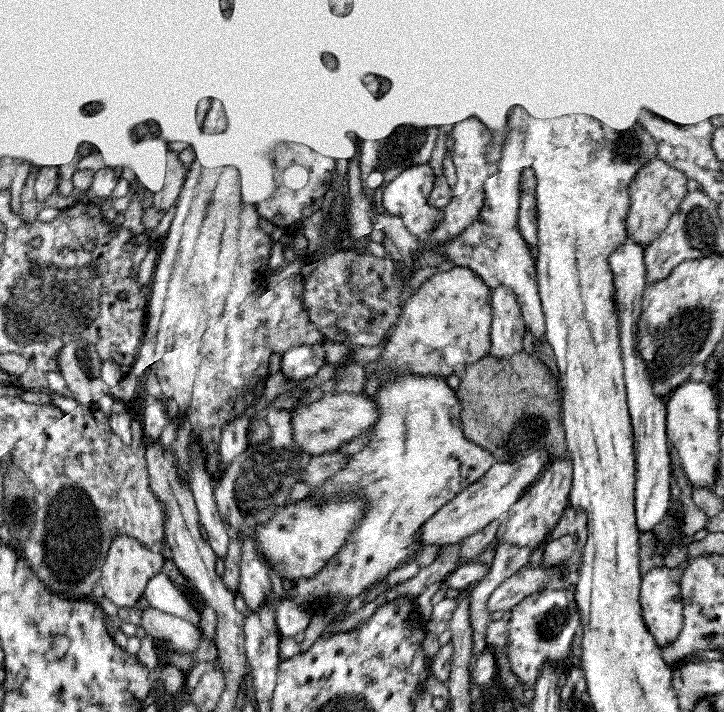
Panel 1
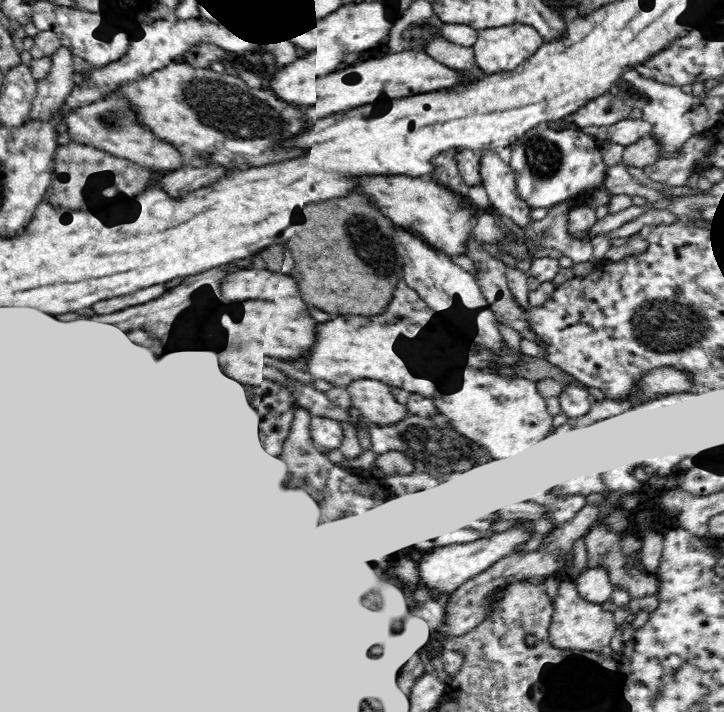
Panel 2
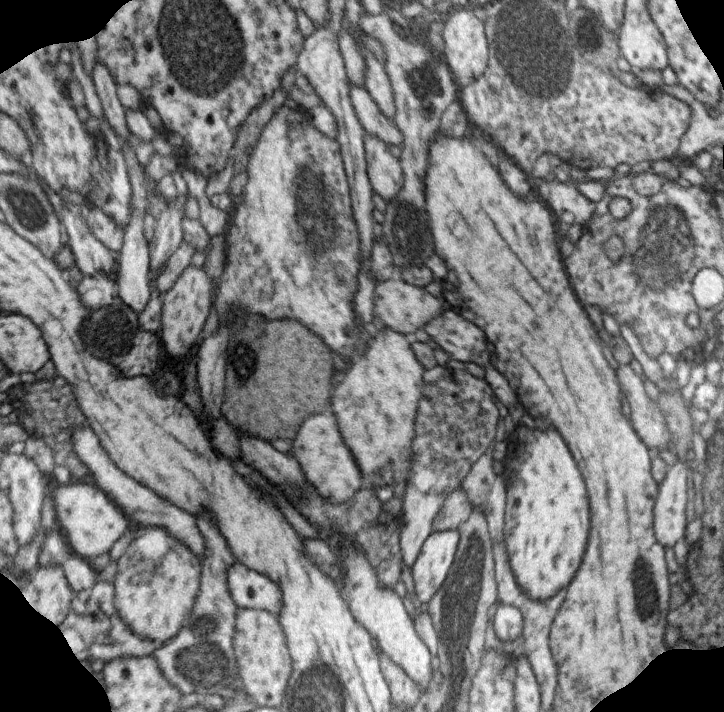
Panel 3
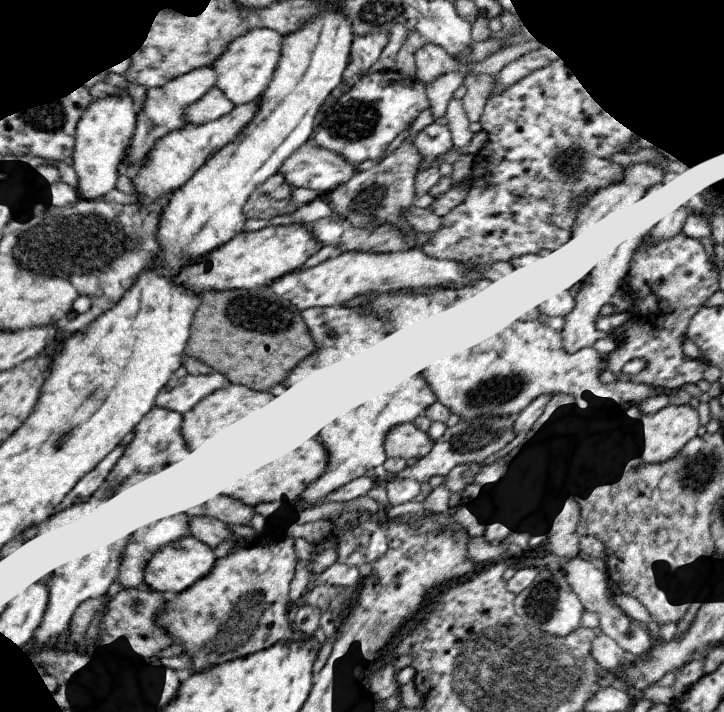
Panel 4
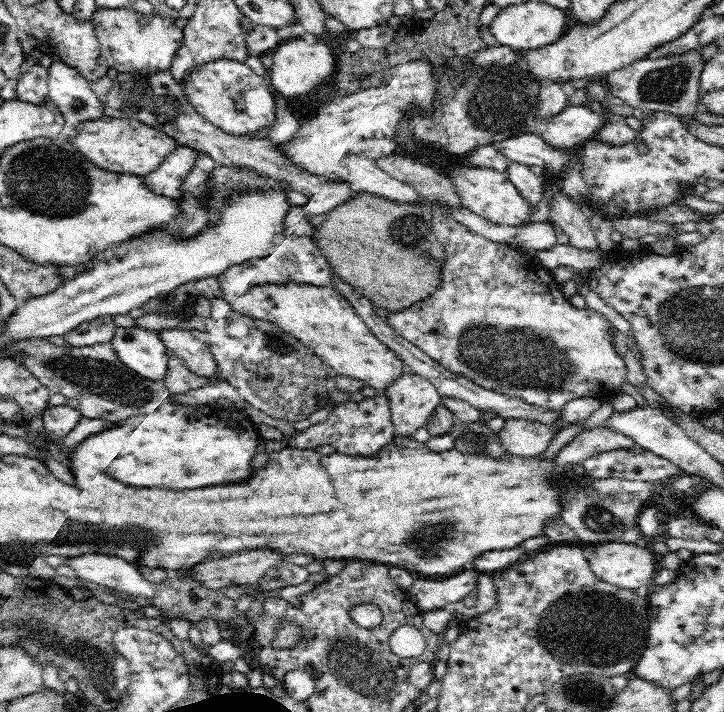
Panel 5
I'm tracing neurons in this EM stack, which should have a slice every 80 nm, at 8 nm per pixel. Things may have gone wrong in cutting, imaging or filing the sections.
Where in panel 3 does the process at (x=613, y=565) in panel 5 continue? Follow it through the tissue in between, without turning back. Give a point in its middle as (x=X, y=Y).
(x=466, y=54)

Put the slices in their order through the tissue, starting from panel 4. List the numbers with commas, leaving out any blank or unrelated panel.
4, 2, 1, 3, 5

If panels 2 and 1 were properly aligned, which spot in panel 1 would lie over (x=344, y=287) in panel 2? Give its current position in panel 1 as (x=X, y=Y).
(x=487, y=399)

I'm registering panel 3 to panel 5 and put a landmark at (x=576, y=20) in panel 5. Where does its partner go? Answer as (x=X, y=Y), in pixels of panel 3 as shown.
(x=3, y=305)

